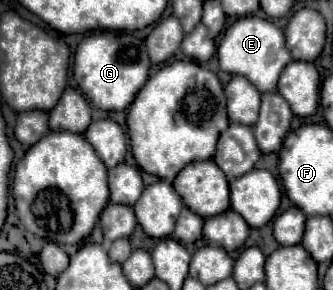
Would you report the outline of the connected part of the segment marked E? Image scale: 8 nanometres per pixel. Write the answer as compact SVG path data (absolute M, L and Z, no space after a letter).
M247 16L247 18L239 18L237 22L233 22L225 30L217 56L219 56L221 70L229 74L245 76L251 84L257 86L259 92L273 92L277 88L279 70L283 70L285 64L293 60L285 48L283 32L273 22L265 18L257 18L257 16Z

